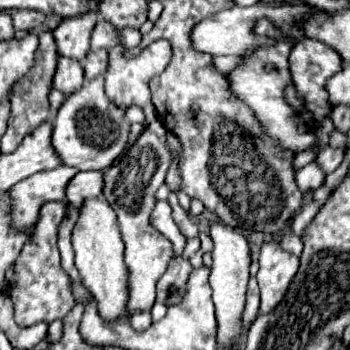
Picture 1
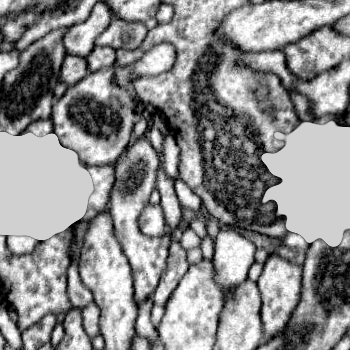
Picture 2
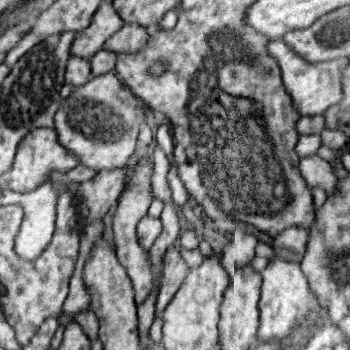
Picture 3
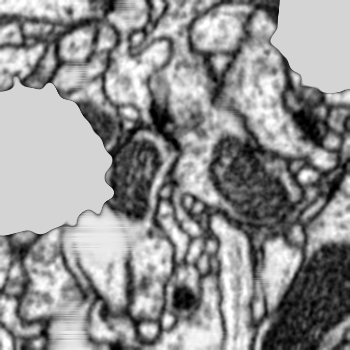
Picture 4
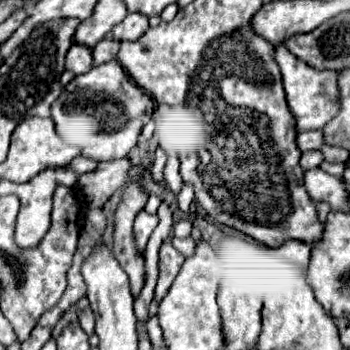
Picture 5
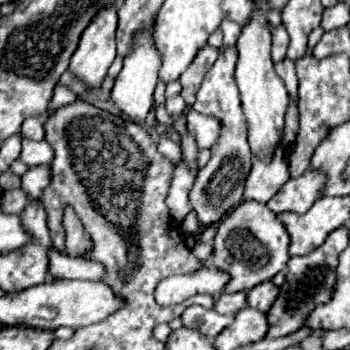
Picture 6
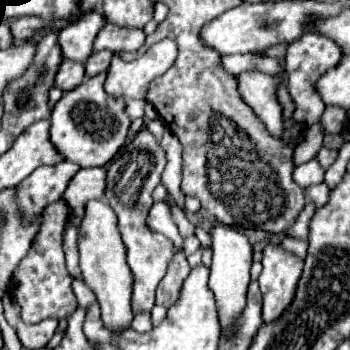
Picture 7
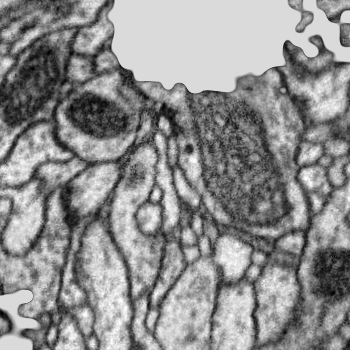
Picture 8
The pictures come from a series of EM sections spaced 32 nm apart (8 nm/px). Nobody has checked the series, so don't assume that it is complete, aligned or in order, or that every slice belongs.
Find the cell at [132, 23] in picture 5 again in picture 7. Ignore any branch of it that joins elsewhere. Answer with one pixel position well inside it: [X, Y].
[118, 39]

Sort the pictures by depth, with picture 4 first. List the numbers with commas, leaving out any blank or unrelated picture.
4, 1, 7, 6, 2, 8, 3, 5

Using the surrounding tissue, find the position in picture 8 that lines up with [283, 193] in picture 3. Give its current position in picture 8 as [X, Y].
[282, 201]

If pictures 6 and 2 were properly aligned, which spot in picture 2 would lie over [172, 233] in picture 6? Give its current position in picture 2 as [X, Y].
[170, 117]

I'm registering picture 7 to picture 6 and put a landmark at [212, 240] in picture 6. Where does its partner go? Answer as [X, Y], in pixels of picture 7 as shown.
[133, 121]

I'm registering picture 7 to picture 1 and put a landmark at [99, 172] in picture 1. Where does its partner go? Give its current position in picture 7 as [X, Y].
[97, 168]

